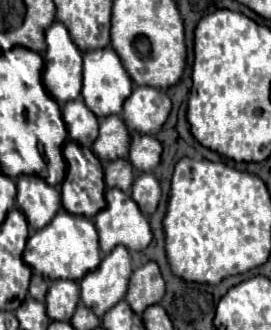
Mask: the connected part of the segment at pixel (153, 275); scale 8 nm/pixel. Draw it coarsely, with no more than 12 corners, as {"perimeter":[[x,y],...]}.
{"perimeter":[[156,262],[134,270],[126,302],[136,314],[158,304],[164,280]]}

